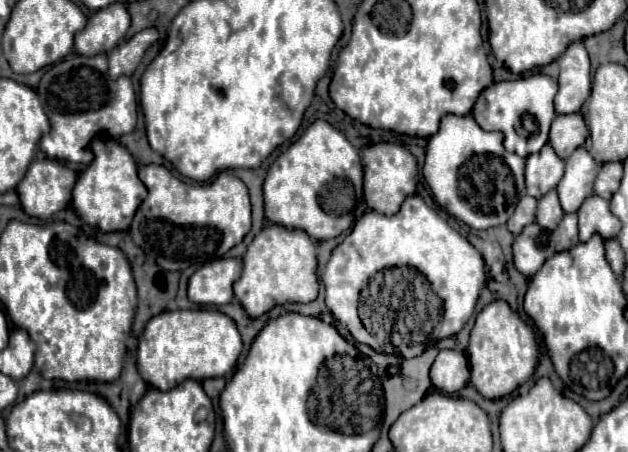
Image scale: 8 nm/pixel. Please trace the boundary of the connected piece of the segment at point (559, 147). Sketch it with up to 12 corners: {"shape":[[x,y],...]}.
{"shape":[[579,112],[557,116],[549,144],[565,160],[585,144],[589,128]]}

